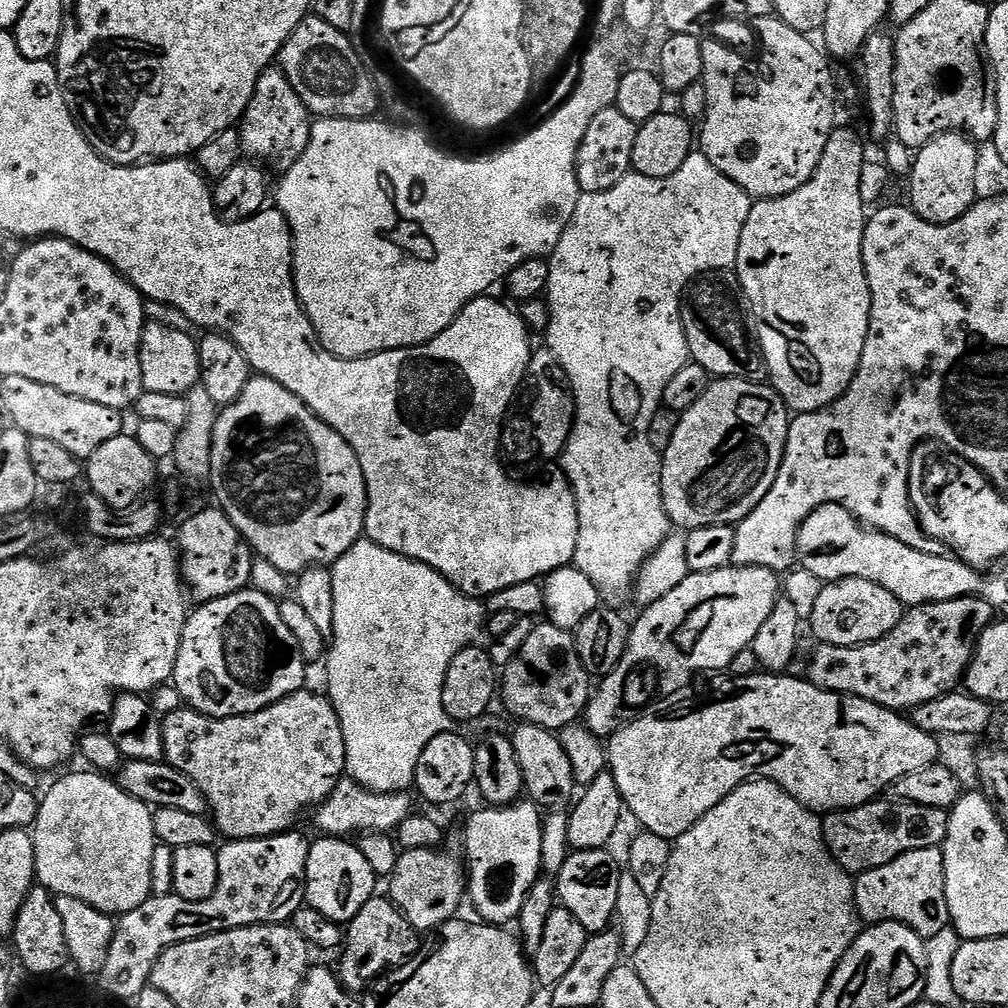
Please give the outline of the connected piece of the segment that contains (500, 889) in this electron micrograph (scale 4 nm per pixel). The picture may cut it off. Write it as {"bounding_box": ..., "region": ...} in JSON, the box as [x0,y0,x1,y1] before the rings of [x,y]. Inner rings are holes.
{"bounding_box":[464,802,542,926],"region":[[[517,802],[514,804],[506,804],[503,806],[484,806],[481,807],[481,812],[476,812],[468,820],[468,825],[464,828],[464,852],[468,855],[468,864],[466,860],[466,896],[472,904],[476,907],[476,912],[481,921],[497,926],[507,925],[507,920],[515,921],[522,910],[522,902],[526,902],[526,894],[530,894],[530,886],[534,886],[534,882],[540,879],[542,875],[542,812],[537,805],[531,802]]]}

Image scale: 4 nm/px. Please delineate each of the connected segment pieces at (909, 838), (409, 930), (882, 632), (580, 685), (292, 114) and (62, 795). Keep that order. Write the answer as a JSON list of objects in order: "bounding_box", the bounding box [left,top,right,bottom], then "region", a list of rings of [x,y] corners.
[{"bounding_box":[822,798,948,874],"region":[[[877,798],[870,804],[825,815],[822,823],[830,855],[845,872],[859,874],[886,866],[910,850],[940,848],[948,833],[948,812],[934,806],[911,804],[908,800]]]},{"bounding_box":[338,894,421,994],"region":[[[377,894],[346,925],[346,947],[338,967],[340,982],[353,994],[363,993],[389,970],[400,967],[415,956],[421,943],[416,929],[391,899],[387,895]]]},{"bounding_box":[812,580,905,646],"region":[[[838,580],[828,582],[812,604],[812,632],[821,644],[834,646],[858,646],[873,644],[878,638],[890,634],[905,614],[905,605],[900,603],[890,590],[869,580]]]},{"bounding_box":[498,622,590,730],"region":[[[543,622],[537,628],[528,628],[526,642],[522,642],[522,650],[512,659],[505,668],[502,669],[502,679],[498,684],[498,696],[508,707],[508,712],[512,716],[517,716],[517,721],[543,728],[561,730],[567,724],[572,724],[581,719],[584,709],[588,707],[590,695],[590,677],[582,666],[582,658],[578,658],[576,649],[576,637],[567,628],[559,628],[550,622]]]},{"bounding_box":[238,66,313,170],"region":[[[279,66],[270,67],[258,78],[254,98],[250,98],[250,106],[238,125],[243,155],[256,162],[269,160],[277,164],[280,170],[287,170],[306,150],[313,123],[308,108],[302,98],[294,94],[294,86],[290,86],[284,71]]]},{"bounding_box":[31,770,158,918],"region":[[[96,770],[84,771],[88,772],[72,772],[62,777],[39,801],[36,822],[31,829],[36,879],[39,887],[48,889],[53,897],[78,898],[107,916],[119,918],[142,906],[152,895],[150,866],[158,843],[152,821],[153,809],[123,792],[115,779]]]}]

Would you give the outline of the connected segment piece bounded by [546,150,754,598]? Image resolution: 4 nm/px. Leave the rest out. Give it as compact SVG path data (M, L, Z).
M693 150L670 174L670 178L646 178L642 174L631 171L618 186L601 192L585 192L580 197L578 206L574 210L574 218L566 226L558 246L552 251L548 260L550 278L548 279L548 291L546 303L550 310L550 322L546 333L546 346L558 358L562 370L566 370L566 381L576 399L576 421L572 427L572 433L568 444L564 447L558 464L561 464L562 474L572 483L572 489L576 495L578 506L578 546L576 547L576 559L574 566L594 582L594 586L600 592L601 597L624 596L633 591L640 568L662 546L662 542L673 531L674 525L668 519L664 509L662 498L662 456L650 446L650 418L662 407L666 382L682 370L690 362L688 343L686 342L686 330L680 317L680 302L688 287L698 276L705 272L718 272L728 270L735 265L738 258L738 246L742 242L742 230L746 226L746 218L750 218L750 210L754 203L753 197L748 195L742 186L735 184L726 174L722 174L706 158L704 153Z

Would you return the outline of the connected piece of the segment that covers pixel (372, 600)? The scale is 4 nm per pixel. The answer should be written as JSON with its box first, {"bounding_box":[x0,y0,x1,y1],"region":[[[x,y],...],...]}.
{"bounding_box":[326,538,485,792],"region":[[[362,538],[354,546],[350,546],[350,550],[346,550],[346,554],[342,554],[342,558],[338,558],[335,564],[331,565],[330,571],[334,582],[334,626],[332,641],[326,652],[326,665],[328,664],[326,695],[332,701],[342,726],[342,738],[346,742],[344,767],[351,779],[357,780],[362,787],[368,788],[371,792],[408,792],[415,785],[418,758],[422,758],[422,750],[430,746],[430,738],[453,731],[454,722],[450,714],[446,714],[446,706],[442,706],[442,686],[446,682],[446,670],[450,662],[454,662],[454,654],[469,647],[475,641],[472,639],[485,627],[485,605],[477,597],[459,592],[445,576],[438,574],[438,570],[397,552],[386,550],[367,538]]]}

